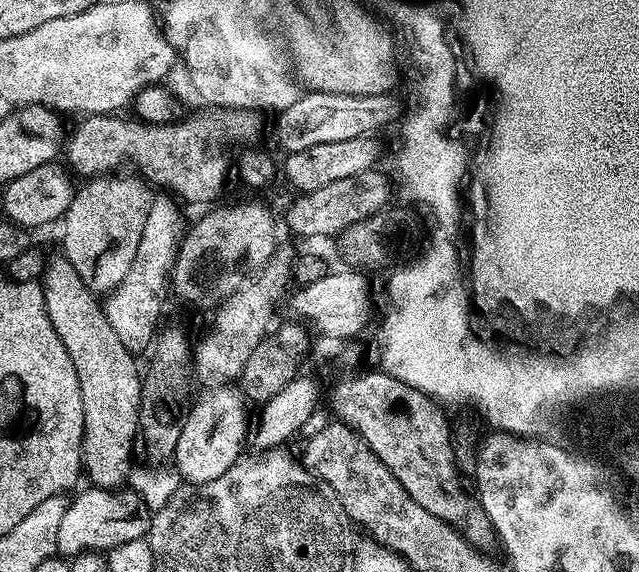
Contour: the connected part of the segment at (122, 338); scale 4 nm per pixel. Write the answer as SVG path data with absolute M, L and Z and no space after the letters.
M157 193L157 196L154 194L152 198L150 198L149 208L145 210L145 220L143 221L143 233L139 237L139 245L135 249L135 257L131 261L131 267L127 269L127 273L125 274L123 279L119 281L117 287L114 287L112 291L108 292L108 294L106 294L103 299L103 308L105 311L105 317L109 322L111 329L114 330L115 337L119 339L119 341L125 347L126 351L132 353L139 353L139 351L141 350L142 350L141 352L144 352L146 348L148 348L150 344L152 344L159 330L159 324L162 322L162 320L160 321L161 306L163 306L165 303L165 291L167 295L167 288L170 286L171 276L173 273L173 262L175 261L175 257L177 256L177 250L180 249L182 238L187 230L187 223L184 223L184 221L181 220L181 211L179 208L177 208L177 206L179 206L178 200L174 198L172 194L169 193Z

